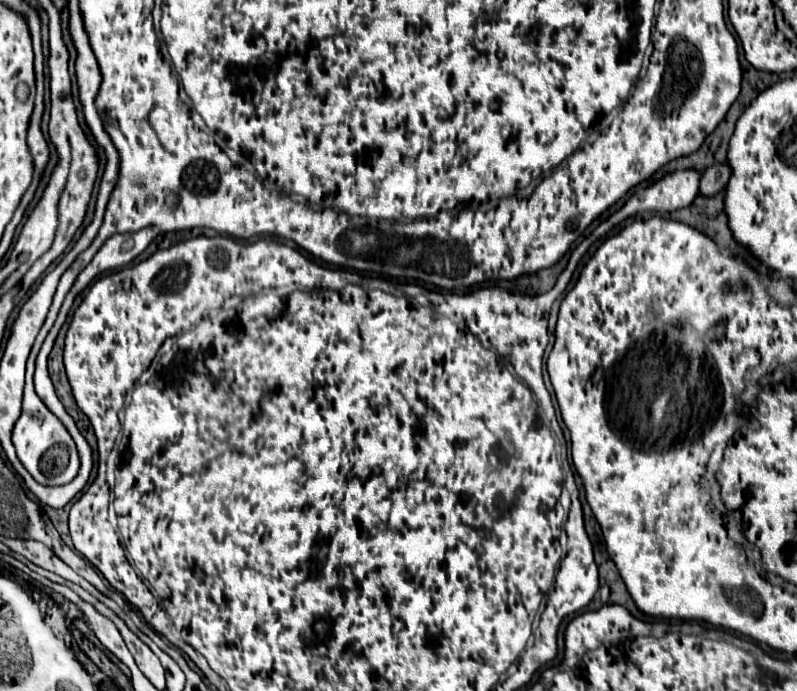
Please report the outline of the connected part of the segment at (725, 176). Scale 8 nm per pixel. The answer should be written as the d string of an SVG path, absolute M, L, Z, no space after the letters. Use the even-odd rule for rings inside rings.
M726 162L724 164L714 164L712 168L706 168L704 174L702 174L702 182L700 182L700 194L714 196L716 192L724 190L730 176L732 176L732 168Z

